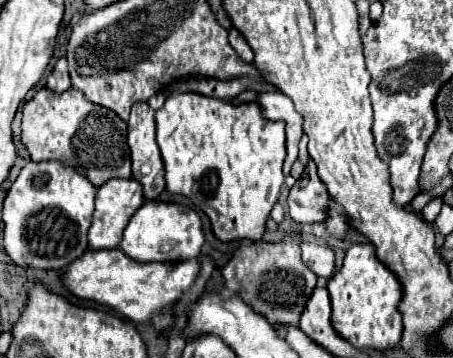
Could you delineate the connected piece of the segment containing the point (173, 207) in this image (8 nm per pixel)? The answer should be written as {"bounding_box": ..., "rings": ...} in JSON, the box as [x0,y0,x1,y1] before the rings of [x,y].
{"bounding_box":[120,202,204,262],"rings":[[[144,202],[142,208],[132,216],[124,230],[120,250],[138,262],[160,262],[160,260],[188,260],[196,258],[204,244],[204,230],[200,216],[176,202]]]}

